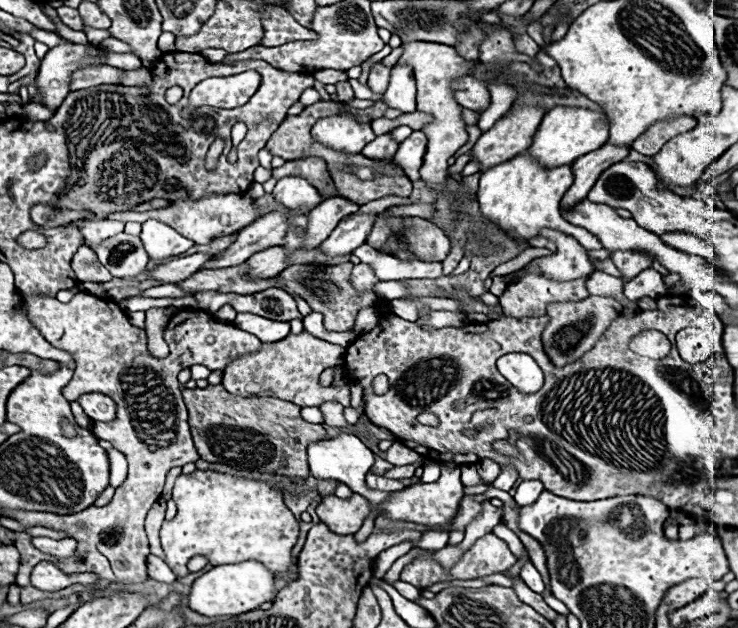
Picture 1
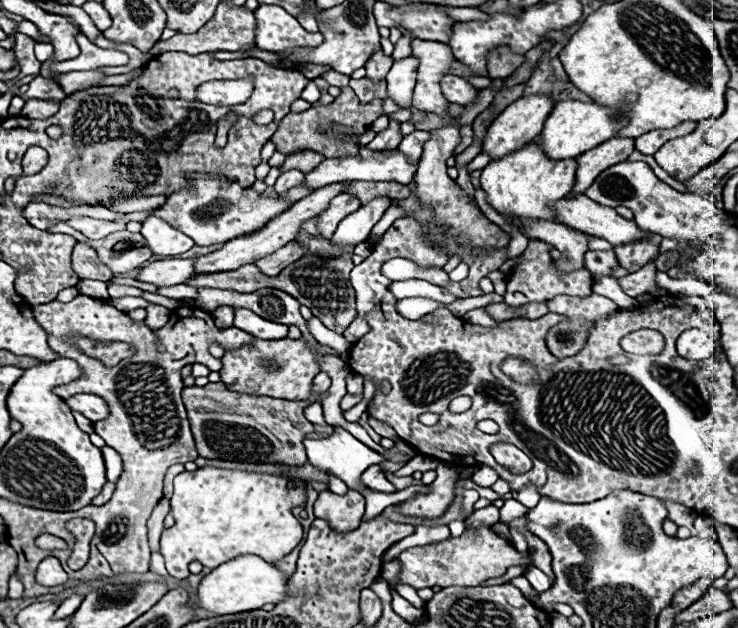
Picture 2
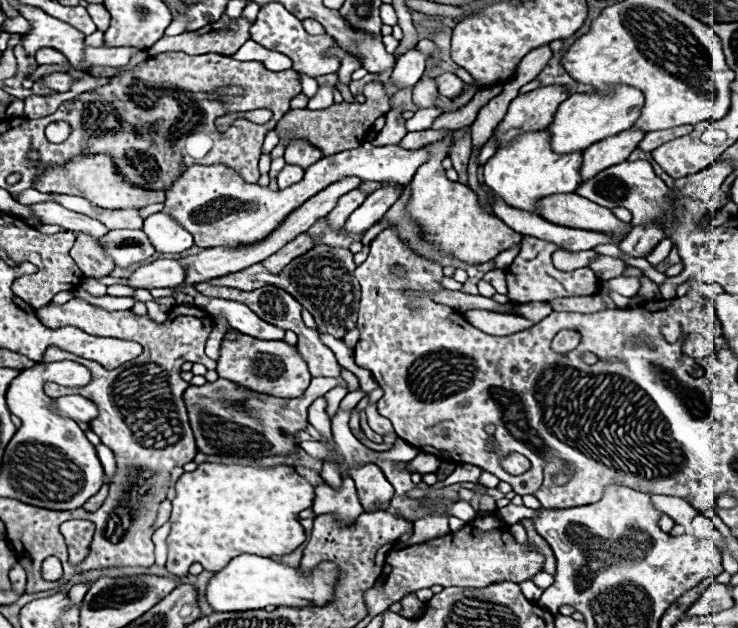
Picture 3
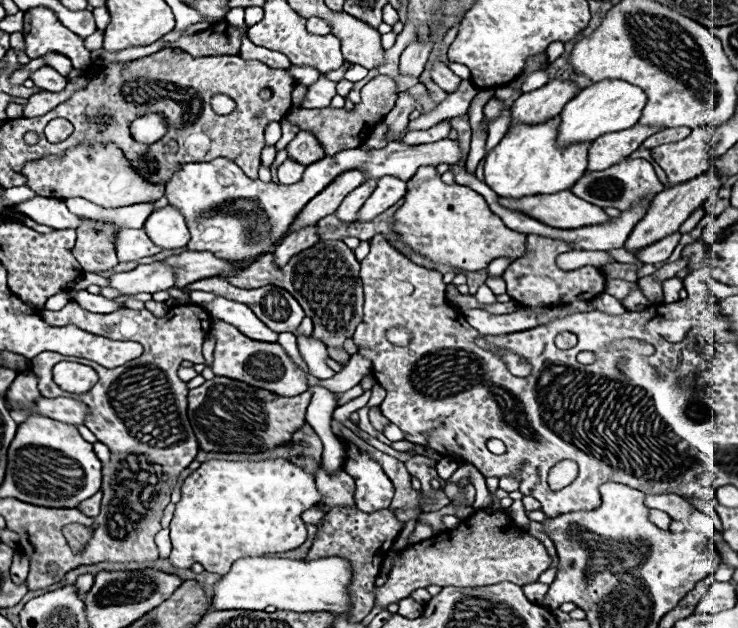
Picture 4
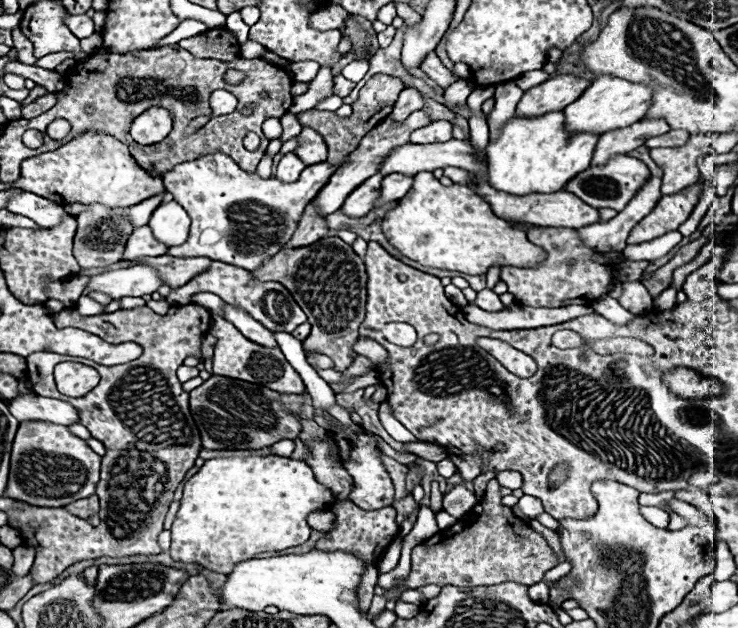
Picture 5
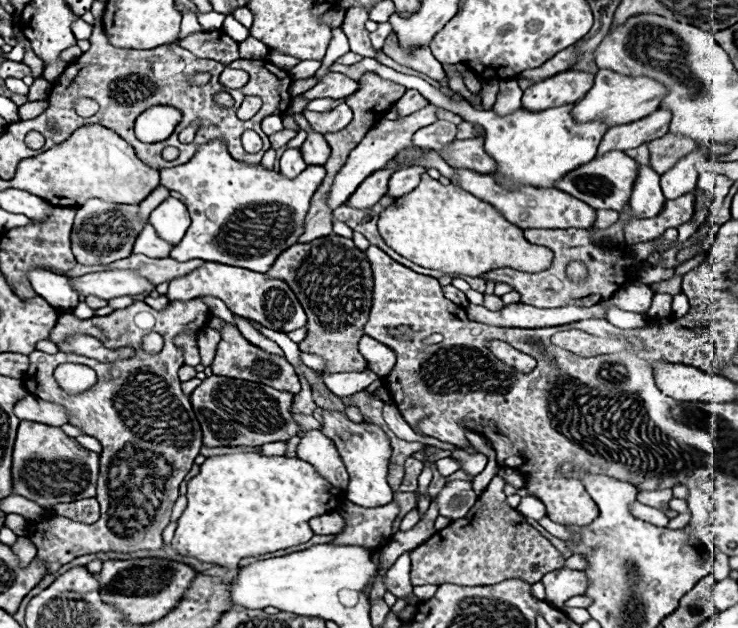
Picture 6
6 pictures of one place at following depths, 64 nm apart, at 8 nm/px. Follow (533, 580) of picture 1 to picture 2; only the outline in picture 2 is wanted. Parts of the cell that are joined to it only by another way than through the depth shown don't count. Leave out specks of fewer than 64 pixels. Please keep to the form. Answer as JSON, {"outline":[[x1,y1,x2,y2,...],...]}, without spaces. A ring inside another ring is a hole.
{"outline":[[534,566,526,568,524,578,528,578,528,582,532,584,532,588,534,588,536,592,544,592,544,590,550,588,550,580,548,580,548,576,546,576,544,572,540,572,538,568,534,568]]}

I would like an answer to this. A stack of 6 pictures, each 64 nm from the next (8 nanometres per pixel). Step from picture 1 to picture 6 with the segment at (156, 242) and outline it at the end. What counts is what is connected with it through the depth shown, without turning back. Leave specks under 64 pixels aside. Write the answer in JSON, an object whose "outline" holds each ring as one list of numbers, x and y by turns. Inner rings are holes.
{"outline":[[166,198,152,214,148,220,156,234,164,238,166,242,172,242,174,246,184,238,188,226,190,226,190,216,186,206,178,198]]}

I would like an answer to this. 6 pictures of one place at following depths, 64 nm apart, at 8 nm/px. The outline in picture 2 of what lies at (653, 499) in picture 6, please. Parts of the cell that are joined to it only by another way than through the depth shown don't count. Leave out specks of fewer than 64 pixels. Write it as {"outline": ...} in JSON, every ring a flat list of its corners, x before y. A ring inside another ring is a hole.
{"outline":[[664,502,664,504,666,504,666,508,668,508,668,518,670,518,672,522,676,522,678,526,688,526,688,528,692,528,694,518,698,516,694,510,688,510,686,506,676,504,676,502]]}

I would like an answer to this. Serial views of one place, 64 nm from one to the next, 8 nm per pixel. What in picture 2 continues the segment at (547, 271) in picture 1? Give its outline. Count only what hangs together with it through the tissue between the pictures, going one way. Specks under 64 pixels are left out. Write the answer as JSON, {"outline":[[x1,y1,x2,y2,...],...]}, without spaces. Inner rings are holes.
{"outline":[[526,222,520,230,522,234,530,234,530,238,540,238,560,250,562,256,552,262,552,266,562,274,586,268,584,254,588,252,588,240,582,232,552,222]]}

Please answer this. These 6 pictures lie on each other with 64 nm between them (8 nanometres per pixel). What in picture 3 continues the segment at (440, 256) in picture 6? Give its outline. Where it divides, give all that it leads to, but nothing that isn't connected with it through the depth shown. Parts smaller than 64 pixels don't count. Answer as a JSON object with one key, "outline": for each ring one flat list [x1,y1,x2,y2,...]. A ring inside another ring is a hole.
{"outline":[[448,132,442,140,426,146,428,162,424,162,424,166,418,168,410,182,412,194,406,208,410,216,420,224,428,242,436,244,440,250,448,254,454,254,454,258,466,264,482,264,496,258,502,250,508,250,510,246,518,244,522,240,522,234,504,226,504,222,500,222,496,216,490,216,480,206,476,194,468,186,446,178,442,160,448,156,448,148,452,144,454,132]]}

